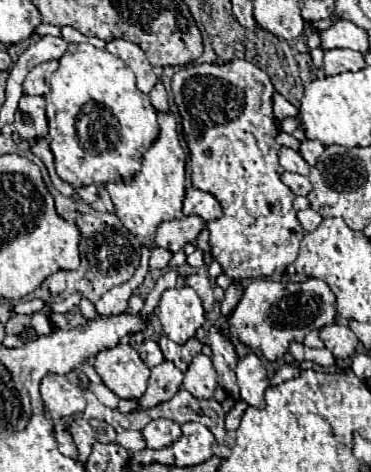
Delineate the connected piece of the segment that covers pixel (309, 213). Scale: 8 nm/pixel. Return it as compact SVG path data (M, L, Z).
M305 209L305 211L297 213L297 219L299 219L299 223L301 223L301 227L305 231L313 231L313 229L317 229L317 225L321 223L323 217L317 211L313 211L313 209Z

